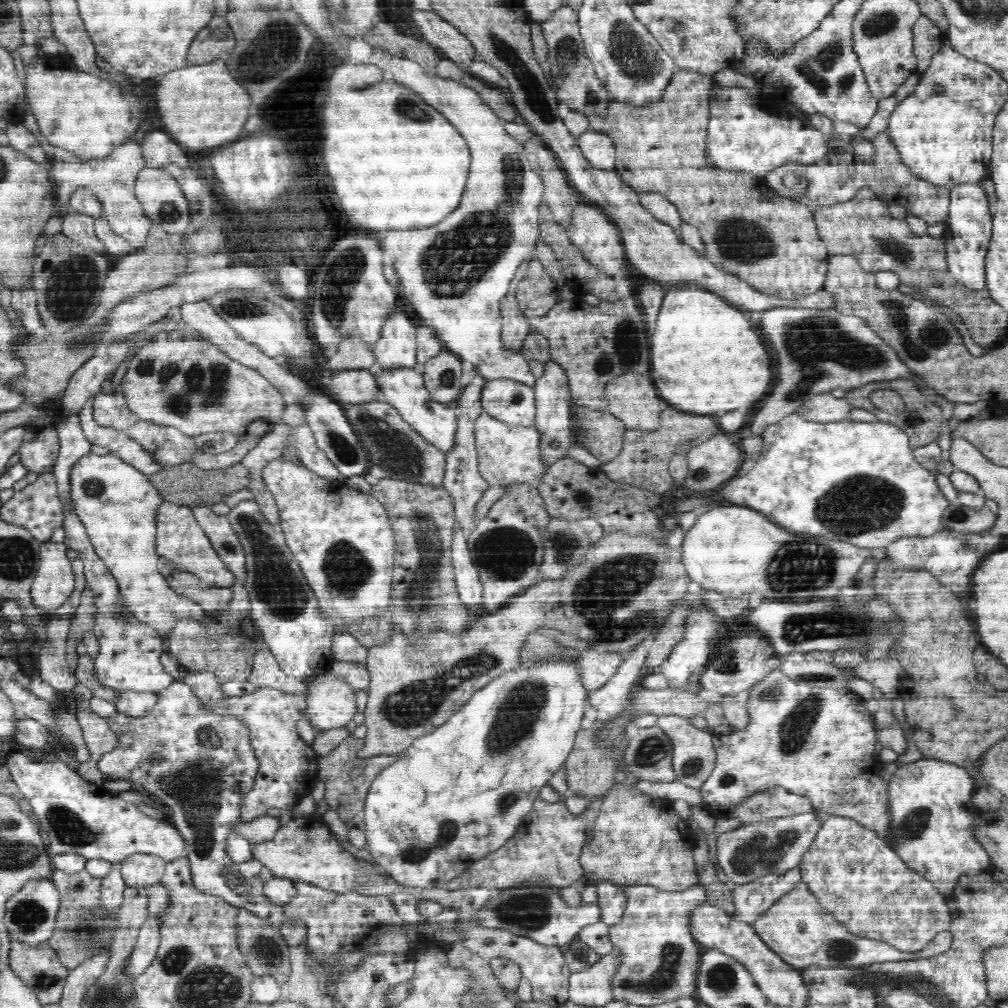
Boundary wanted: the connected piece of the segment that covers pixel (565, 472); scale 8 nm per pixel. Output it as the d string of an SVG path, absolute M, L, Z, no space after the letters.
M564 457L548 468L536 485L543 495L548 514L560 519L577 521L588 517L598 519L604 532L620 530L636 535L637 531L659 531L658 515L652 508L662 506L664 496L628 483L612 481L600 468L590 468Z

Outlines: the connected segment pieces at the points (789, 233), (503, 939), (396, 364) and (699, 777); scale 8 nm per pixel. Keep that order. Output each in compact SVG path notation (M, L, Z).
M678 69L669 79L668 86L661 93L661 97L652 103L641 104L636 106L633 103L623 103L619 100L612 100L606 107L605 113L601 115L589 116L589 127L597 131L607 132L615 139L615 170L621 176L621 179L631 186L636 192L659 192L662 193L674 206L678 207L679 215L683 222L695 226L702 234L701 238L704 243L705 257L714 263L720 269L744 279L748 285L755 287L756 290L764 291L766 294L778 294L780 298L794 298L801 295L807 295L814 290L820 290L825 284L824 278L827 275L828 253L827 246L820 239L819 232L813 217L813 211L803 203L795 199L782 196L779 192L774 191L771 187L762 186L763 181L752 173L744 171L724 170L714 166L707 158L707 138L708 124L711 121L711 107L709 106L709 90L714 86L711 75L700 74L693 70Z
M459 919L455 923L456 927L468 928L470 925L470 933L463 938L462 942L459 942L464 949L470 949L472 953L488 960L494 957L504 957L518 963L522 976L531 984L534 1002L543 1002L558 1007L568 1001L568 978L570 978L571 970L564 960L561 948L545 946L534 940L512 935L502 929L473 928L475 925L473 919Z
M394 312L384 323L382 335L376 341L373 354L375 369L391 372L394 369L419 369L417 363L416 326L403 312Z
M659 715L657 725L672 741L672 768L676 780L692 788L700 788L712 774L716 764L716 749L714 749L712 729L698 729L686 717L676 715Z

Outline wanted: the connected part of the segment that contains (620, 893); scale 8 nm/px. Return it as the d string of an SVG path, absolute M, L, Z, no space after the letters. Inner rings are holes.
M602 880L596 883L598 900L600 906L600 921L607 925L618 924L622 920L626 910L626 893L623 885L612 881Z

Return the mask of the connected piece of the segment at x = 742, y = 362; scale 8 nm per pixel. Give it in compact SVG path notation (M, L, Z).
M674 288L667 292L654 331L649 335L652 380L656 382L662 398L678 410L694 414L716 414L720 410L728 412L742 406L752 406L766 396L774 380L768 350L762 344L760 334L754 330L750 316L704 288Z

